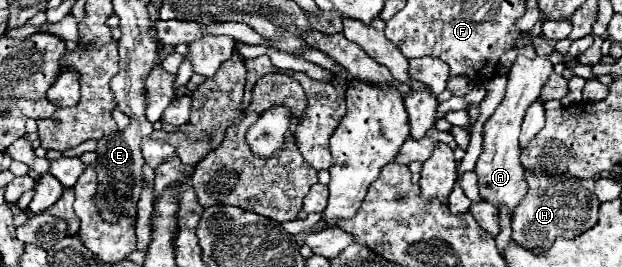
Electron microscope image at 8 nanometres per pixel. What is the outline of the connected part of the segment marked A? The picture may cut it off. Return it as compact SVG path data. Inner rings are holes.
M518 56L508 72L508 84L506 84L502 104L496 108L494 116L488 118L488 124L484 124L482 154L474 168L474 172L478 174L480 196L482 196L482 200L490 202L496 208L500 208L504 204L510 214L516 210L516 206L520 204L520 200L524 200L524 196L528 192L528 184L524 180L524 168L520 166L520 158L518 158L520 156L520 146L518 146L520 124L526 114L526 108L534 100L538 100L542 86L546 84L546 80L552 72L554 72L554 66L548 56L536 56L536 58Z

